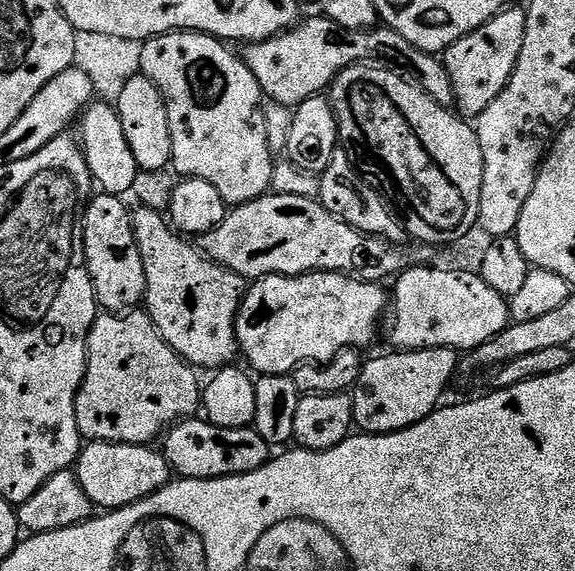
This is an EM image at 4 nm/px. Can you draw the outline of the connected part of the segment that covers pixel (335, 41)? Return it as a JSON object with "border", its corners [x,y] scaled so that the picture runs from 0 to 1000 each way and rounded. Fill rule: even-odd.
{"border":[[[551,30],[539,32],[534,39],[520,37],[496,60],[482,60],[457,74],[437,74],[426,82],[428,117],[445,133],[457,166],[471,180],[517,189],[529,175],[558,166],[598,119],[657,105],[650,102],[666,102],[673,117],[711,137],[722,151],[751,168],[758,182],[777,189],[790,186],[786,140],[776,124],[774,107],[763,96],[723,84],[723,77],[703,70],[696,56],[677,49],[607,53],[574,32]]]}

